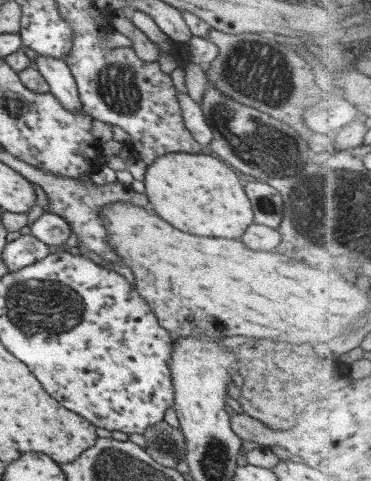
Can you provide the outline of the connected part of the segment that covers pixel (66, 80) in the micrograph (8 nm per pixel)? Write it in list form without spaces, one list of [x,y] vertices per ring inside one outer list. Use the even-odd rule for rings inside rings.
[[[36,54],[32,66],[41,73],[48,84],[48,92],[59,99],[64,109],[69,112],[82,110],[74,78],[63,59]]]

